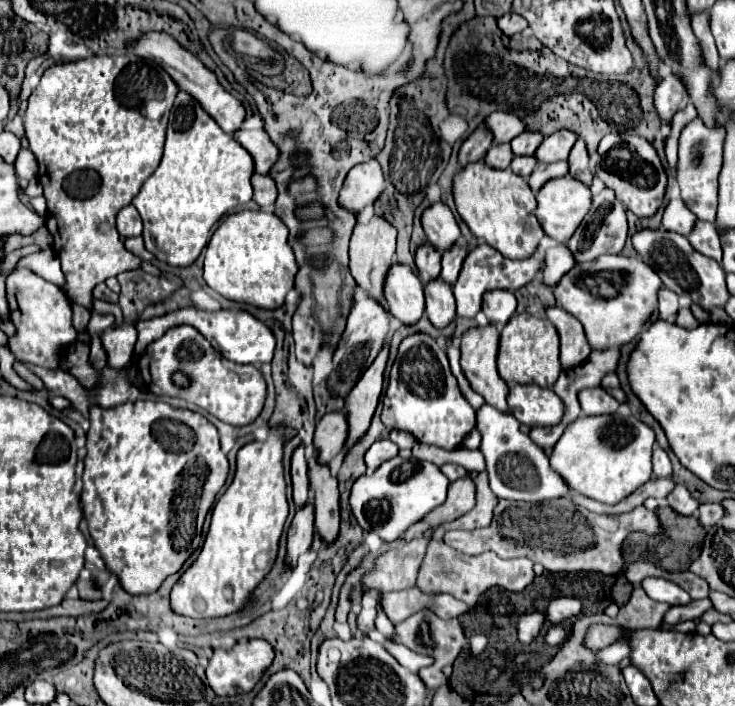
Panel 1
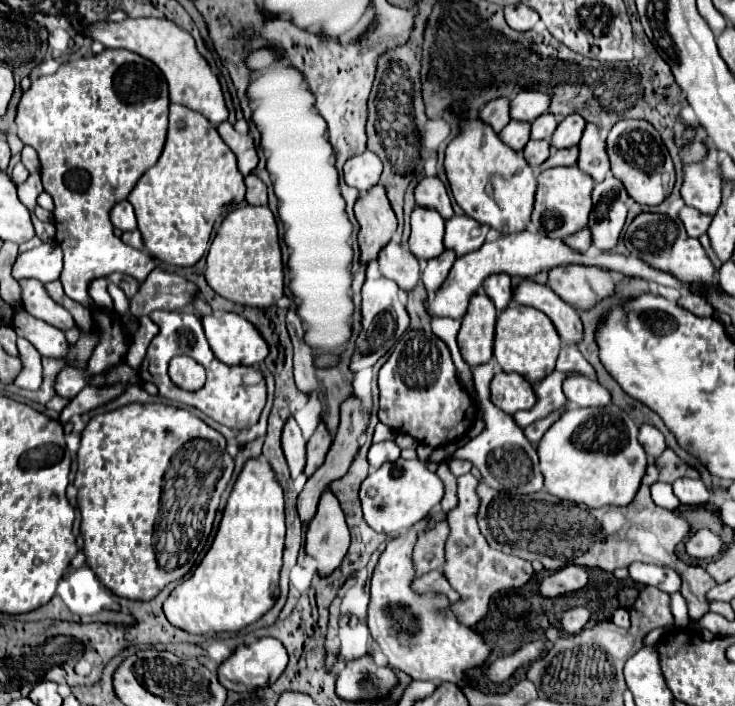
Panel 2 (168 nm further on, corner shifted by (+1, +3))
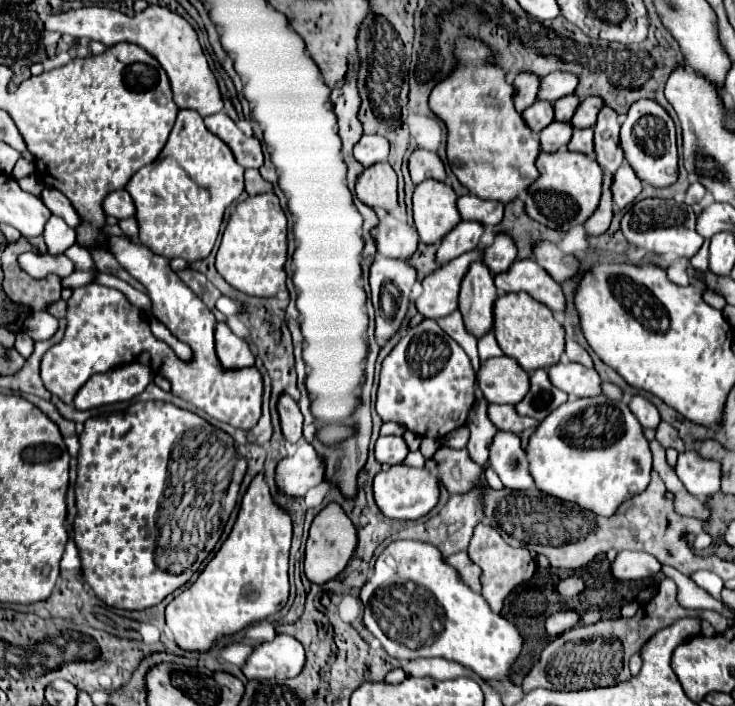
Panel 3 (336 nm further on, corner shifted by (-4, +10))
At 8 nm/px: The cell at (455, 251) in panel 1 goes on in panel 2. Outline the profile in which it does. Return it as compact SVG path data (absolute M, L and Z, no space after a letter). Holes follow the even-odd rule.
M453 216L445 222L445 248L457 252L457 256L465 256L477 250L489 232L489 226L481 226L467 216Z

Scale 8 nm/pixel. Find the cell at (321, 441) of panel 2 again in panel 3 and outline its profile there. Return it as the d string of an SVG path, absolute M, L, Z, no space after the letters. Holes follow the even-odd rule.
M300 441L296 455L284 457L276 467L276 487L288 497L304 497L310 487L324 481L324 465L314 447Z

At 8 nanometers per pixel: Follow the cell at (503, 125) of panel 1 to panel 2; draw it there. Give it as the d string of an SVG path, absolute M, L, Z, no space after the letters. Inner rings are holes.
M525 90L525 92L517 94L515 98L511 98L509 116L511 116L511 120L533 122L541 114L545 114L547 106L549 106L549 96L547 94Z

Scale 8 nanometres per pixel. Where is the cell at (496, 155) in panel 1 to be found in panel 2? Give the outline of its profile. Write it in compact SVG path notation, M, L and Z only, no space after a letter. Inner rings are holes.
M511 120L501 132L501 140L505 140L505 144L509 144L509 148L513 148L515 152L521 152L525 148L525 144L529 142L529 122L515 122Z

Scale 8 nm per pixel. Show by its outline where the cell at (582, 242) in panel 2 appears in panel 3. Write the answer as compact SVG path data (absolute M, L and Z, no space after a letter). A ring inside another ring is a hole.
M604 173L604 189L602 189L600 205L594 211L594 215L586 221L588 235L602 235L610 227L612 213L614 213L612 211L612 197L610 197L610 181L612 181L612 175L610 173Z

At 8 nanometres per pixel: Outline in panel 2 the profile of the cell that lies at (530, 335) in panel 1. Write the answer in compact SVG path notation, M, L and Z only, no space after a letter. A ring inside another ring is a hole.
M509 306L497 316L493 358L505 372L517 372L527 382L535 384L555 370L559 348L561 338L557 336L557 330L553 328L553 324L549 324L549 318L543 312L537 312L529 306L519 306L517 310Z

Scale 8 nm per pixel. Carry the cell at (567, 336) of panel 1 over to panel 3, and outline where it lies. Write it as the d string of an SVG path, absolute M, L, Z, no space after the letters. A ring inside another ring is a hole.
M516 259L506 273L494 275L494 285L498 291L506 293L526 291L552 311L564 311L564 295L560 285L534 259Z

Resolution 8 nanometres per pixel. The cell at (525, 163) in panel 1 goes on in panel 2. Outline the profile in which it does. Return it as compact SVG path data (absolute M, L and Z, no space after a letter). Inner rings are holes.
M531 140L531 142L527 144L527 148L523 150L523 156L525 156L527 164L531 164L531 166L543 164L543 162L549 158L549 154L551 154L549 140L539 140L539 142Z

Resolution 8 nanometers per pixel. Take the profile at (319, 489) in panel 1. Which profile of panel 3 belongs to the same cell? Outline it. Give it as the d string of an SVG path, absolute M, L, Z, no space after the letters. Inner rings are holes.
M330 503L326 509L322 509L316 519L312 521L310 535L306 541L306 559L304 559L304 573L306 579L314 585L324 585L330 579L334 579L350 561L354 549L356 549L356 529L348 515L342 511L338 503Z

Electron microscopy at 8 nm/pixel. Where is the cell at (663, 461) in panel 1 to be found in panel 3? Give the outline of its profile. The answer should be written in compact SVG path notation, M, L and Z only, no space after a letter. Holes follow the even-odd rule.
M634 395L630 399L630 411L636 415L636 419L640 421L642 427L650 427L650 429L656 429L656 425L660 423L660 413L658 409L648 401L644 399L642 395Z

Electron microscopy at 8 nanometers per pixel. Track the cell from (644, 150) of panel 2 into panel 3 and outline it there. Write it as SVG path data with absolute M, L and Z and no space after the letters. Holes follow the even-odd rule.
M642 99L636 101L626 121L622 123L620 143L628 163L634 167L642 181L648 181L654 187L668 187L678 177L678 153L676 153L676 129L672 117L656 101Z

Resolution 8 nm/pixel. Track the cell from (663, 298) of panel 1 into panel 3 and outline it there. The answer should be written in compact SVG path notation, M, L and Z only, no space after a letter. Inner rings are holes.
M686 257L674 259L674 261L670 263L670 267L668 267L668 277L670 277L670 281L674 281L674 283L678 283L678 285L688 285L688 283L690 283L690 277L688 277L688 273L686 273L688 265L690 265L690 259L686 259Z

